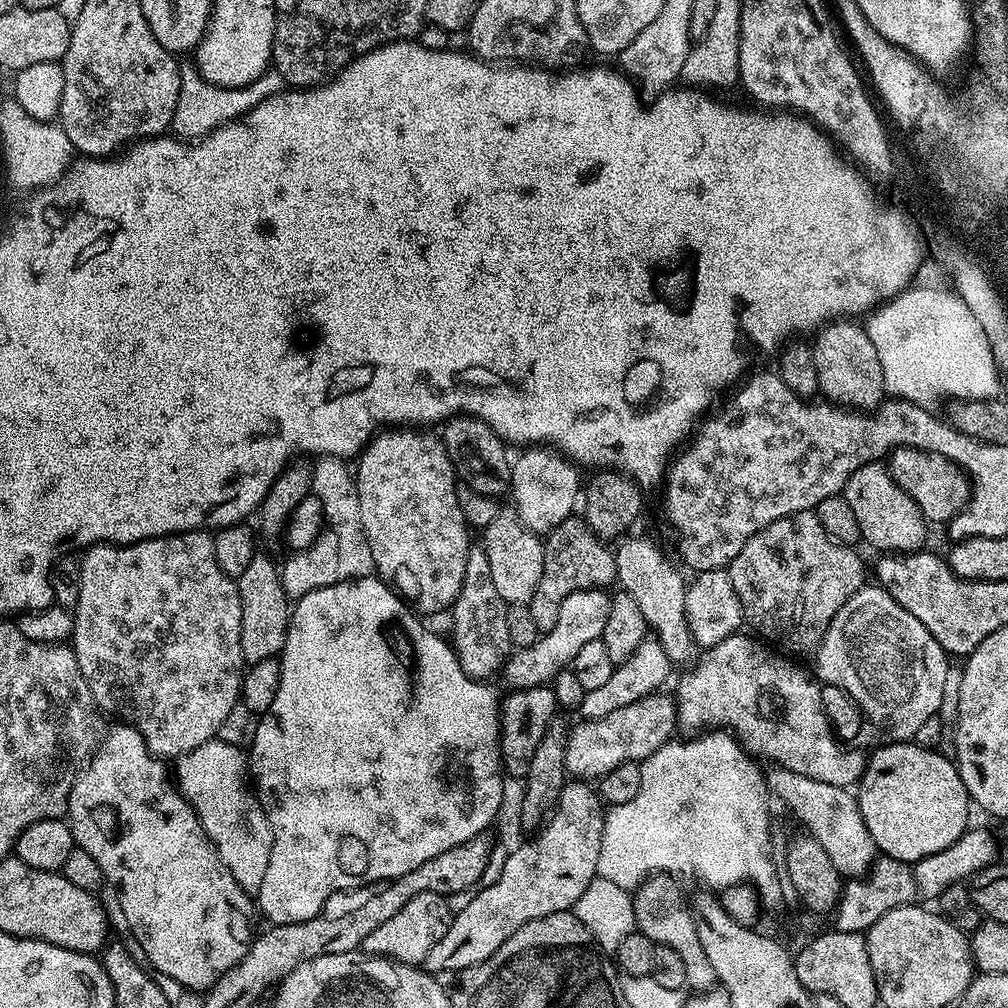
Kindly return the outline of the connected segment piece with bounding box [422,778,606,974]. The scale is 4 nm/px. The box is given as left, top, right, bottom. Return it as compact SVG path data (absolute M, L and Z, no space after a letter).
M580 778L565 783L554 811L545 819L539 831L529 839L533 840L529 844L518 845L516 849L513 847L505 858L505 864L501 866L499 875L492 880L493 884L485 883L479 890L473 891L467 897L468 905L453 915L446 934L442 934L437 944L430 946L430 954L426 954L422 965L423 971L429 974L462 973L467 968L473 968L475 964L486 962L486 958L490 958L490 954L494 954L494 950L498 950L498 946L502 946L502 942L506 942L510 934L526 926L526 922L534 922L550 914L575 909L578 898L582 898L582 893L586 891L586 886L590 886L590 882L597 879L596 867L604 833L606 808L597 789L593 785L591 788L588 784L591 783Z

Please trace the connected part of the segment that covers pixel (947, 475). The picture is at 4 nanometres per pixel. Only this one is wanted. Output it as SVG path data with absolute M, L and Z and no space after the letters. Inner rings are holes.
M917 448L891 449L886 467L894 482L899 488L910 496L922 510L925 521L943 525L957 516L968 505L968 498L972 495L972 488L968 473L959 468L952 460L942 454L923 452Z

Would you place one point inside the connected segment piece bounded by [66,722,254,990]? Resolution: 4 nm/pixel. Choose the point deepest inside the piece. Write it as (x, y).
(194, 923)

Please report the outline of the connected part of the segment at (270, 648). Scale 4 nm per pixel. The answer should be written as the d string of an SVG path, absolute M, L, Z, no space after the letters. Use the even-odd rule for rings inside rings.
M264 554L250 558L250 566L246 566L236 580L236 589L242 602L242 654L245 661L254 665L279 657L288 633L290 601L282 586L278 564Z

